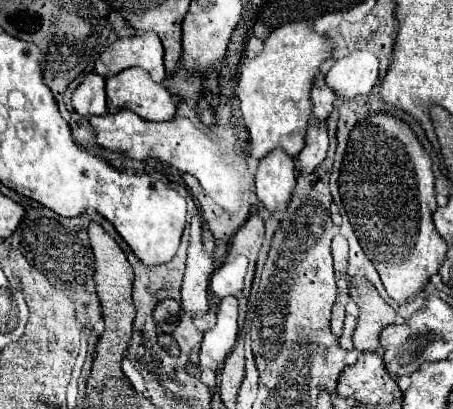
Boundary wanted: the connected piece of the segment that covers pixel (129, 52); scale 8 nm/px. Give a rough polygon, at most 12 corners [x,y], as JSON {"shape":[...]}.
{"shape":[[157,33],[117,39],[97,59],[95,73],[111,77],[143,67],[165,79]]}

